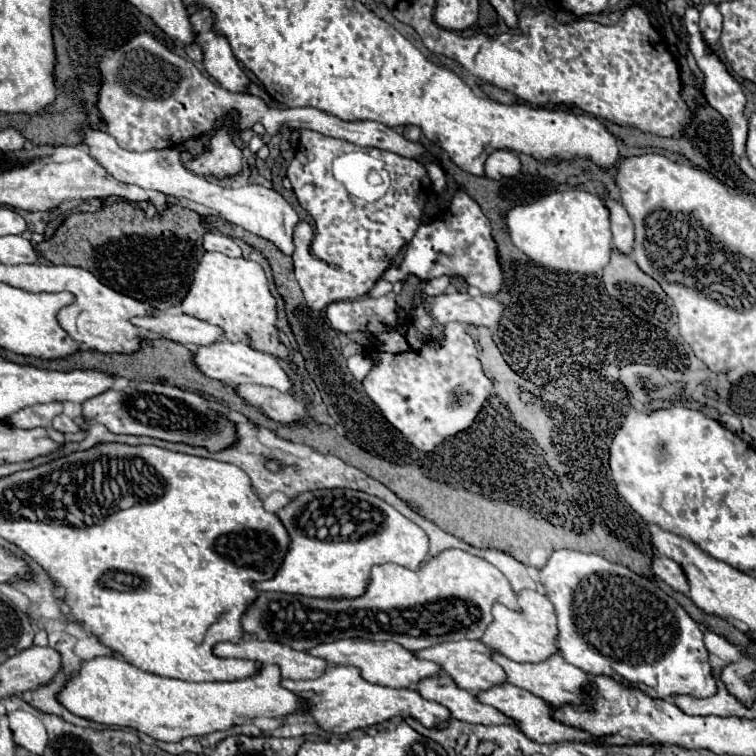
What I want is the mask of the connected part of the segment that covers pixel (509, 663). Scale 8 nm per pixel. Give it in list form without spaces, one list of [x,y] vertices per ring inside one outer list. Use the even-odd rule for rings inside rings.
[[[495,654],[493,660],[505,670],[509,684],[525,688],[525,690],[533,692],[535,696],[547,700],[549,704],[557,706],[557,708],[567,706],[567,704],[581,706],[597,694],[597,686],[593,686],[593,678],[589,674],[585,674],[581,668],[567,664],[561,658],[561,654],[555,654],[555,656],[547,658],[545,662],[537,662],[537,664],[519,664],[519,662],[513,662],[513,660],[505,658],[503,654]]]

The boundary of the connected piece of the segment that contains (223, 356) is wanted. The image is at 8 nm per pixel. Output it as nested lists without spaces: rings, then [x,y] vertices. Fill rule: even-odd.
[[[221,340],[221,342],[213,342],[213,346],[197,346],[193,352],[193,364],[209,378],[225,382],[229,386],[235,384],[259,384],[259,386],[271,386],[277,388],[281,392],[291,392],[291,380],[289,374],[283,370],[283,366],[279,364],[277,358],[257,352],[253,350],[249,344],[245,342],[229,342],[229,340]]]

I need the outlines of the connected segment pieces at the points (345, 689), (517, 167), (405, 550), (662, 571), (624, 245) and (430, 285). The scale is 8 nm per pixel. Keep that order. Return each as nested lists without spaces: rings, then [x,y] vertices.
[[[329,666],[315,680],[301,680],[301,682],[283,680],[281,686],[305,698],[309,702],[309,714],[315,718],[315,722],[333,734],[347,734],[355,728],[369,728],[393,716],[415,718],[425,728],[435,728],[435,730],[445,730],[445,726],[449,726],[451,720],[449,710],[439,702],[425,700],[413,688],[389,688],[367,682],[365,678],[361,678],[361,670],[357,670],[355,666]]]
[[[497,150],[493,152],[487,162],[485,162],[485,174],[493,180],[501,178],[511,178],[521,174],[521,162],[519,156],[509,152],[509,150]]]
[[[313,490],[303,492],[291,504],[277,512],[281,522],[285,524],[291,546],[285,556],[285,562],[277,576],[267,582],[257,582],[255,588],[261,592],[285,592],[285,594],[301,594],[309,598],[361,598],[365,594],[365,586],[369,584],[369,574],[373,566],[381,566],[385,562],[395,562],[409,570],[419,570],[421,562],[429,558],[429,538],[427,534],[393,506],[383,502],[381,498],[369,496],[357,490]]]
[[[655,558],[653,562],[653,572],[655,576],[659,576],[663,582],[667,582],[673,590],[681,592],[681,594],[689,594],[689,580],[685,578],[685,570],[681,564],[673,562],[671,558]]]
[[[607,200],[605,204],[611,212],[611,232],[613,232],[613,246],[617,252],[629,256],[633,250],[633,240],[635,240],[635,226],[627,214],[627,210],[615,202],[615,200]]]
[[[441,276],[441,278],[437,278],[437,280],[429,280],[429,282],[425,282],[425,286],[423,286],[423,294],[433,298],[433,296],[441,296],[441,294],[445,294],[447,288],[449,288],[449,278],[447,278],[447,276]]]

